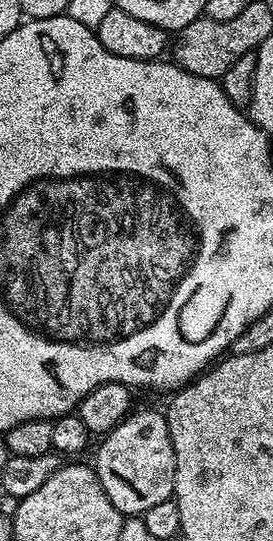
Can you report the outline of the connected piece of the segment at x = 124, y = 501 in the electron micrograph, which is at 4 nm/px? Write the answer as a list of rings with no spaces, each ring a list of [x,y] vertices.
[[[138,409],[127,413],[112,432],[105,434],[92,460],[94,474],[108,495],[112,507],[124,515],[141,515],[148,507],[174,496],[174,448],[165,412]]]

